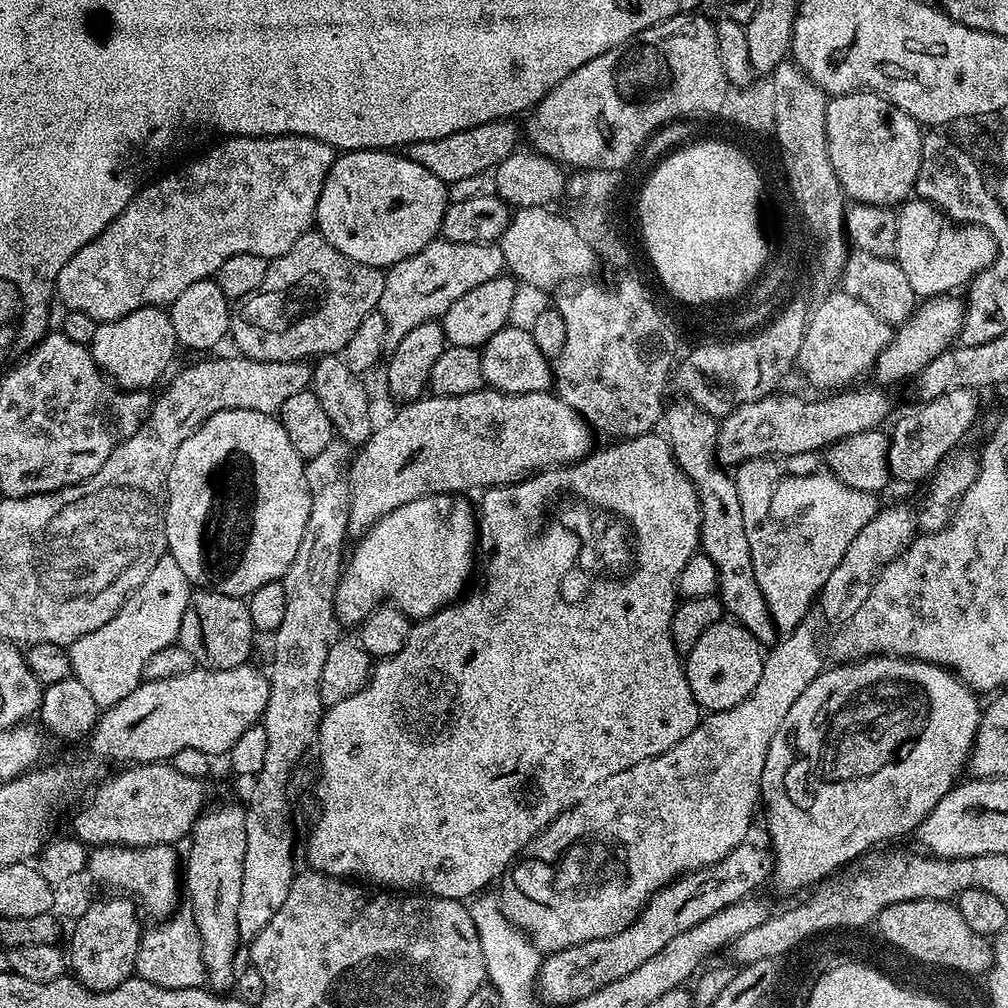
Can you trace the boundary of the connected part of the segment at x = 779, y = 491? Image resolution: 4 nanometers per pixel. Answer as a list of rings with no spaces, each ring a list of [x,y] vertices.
[[[803,452],[793,456],[761,456],[759,460],[743,461],[735,469],[734,479],[738,490],[738,502],[742,502],[742,522],[746,526],[746,538],[750,542],[750,554],[754,562],[754,574],[762,586],[770,588],[772,621],[781,633],[793,631],[805,623],[812,599],[823,593],[834,566],[842,562],[842,554],[854,542],[858,530],[870,522],[878,511],[877,493],[854,490],[846,486],[828,468],[827,459],[815,452]]]

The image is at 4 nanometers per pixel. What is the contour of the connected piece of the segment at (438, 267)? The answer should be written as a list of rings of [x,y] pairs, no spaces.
[[[437,238],[418,254],[392,265],[384,272],[382,298],[378,311],[388,323],[388,339],[395,342],[406,338],[414,326],[422,322],[442,318],[462,294],[490,282],[505,271],[504,259],[499,243],[459,244]]]

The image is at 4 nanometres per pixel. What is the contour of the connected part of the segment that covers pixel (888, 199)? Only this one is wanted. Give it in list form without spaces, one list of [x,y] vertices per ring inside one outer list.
[[[871,90],[833,96],[826,110],[826,142],[845,197],[857,204],[899,206],[913,195],[922,158],[921,125]]]

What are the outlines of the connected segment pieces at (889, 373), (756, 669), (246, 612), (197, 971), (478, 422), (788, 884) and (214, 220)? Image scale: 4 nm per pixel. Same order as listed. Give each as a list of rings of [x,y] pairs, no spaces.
[[[952,294],[927,297],[912,313],[912,317],[895,329],[891,342],[876,360],[874,376],[881,380],[877,380],[881,385],[896,384],[907,376],[917,377],[928,363],[934,361],[959,337],[965,305],[961,301],[959,304],[956,298]]]
[[[721,622],[710,626],[686,653],[686,675],[696,703],[708,712],[738,706],[758,686],[764,669],[762,646],[741,624]]]
[[[196,590],[188,598],[186,614],[182,614],[179,647],[184,647],[193,656],[197,665],[209,670],[230,670],[249,663],[252,652],[254,629],[250,622],[250,610],[241,597],[222,594],[211,590]]]
[[[181,899],[171,916],[155,924],[158,925],[141,935],[138,956],[135,958],[135,975],[167,989],[201,987],[206,980],[206,970],[192,900]]]
[[[481,390],[474,394],[462,394],[461,396],[437,396],[425,395],[423,398],[405,403],[384,425],[373,427],[372,434],[352,457],[352,469],[350,470],[350,522],[348,523],[348,535],[359,538],[371,530],[376,521],[381,520],[390,510],[398,510],[411,500],[417,500],[423,496],[442,496],[445,494],[468,494],[471,488],[487,490],[497,488],[499,484],[515,484],[533,472],[542,472],[546,468],[559,468],[566,464],[574,464],[584,459],[589,452],[593,451],[593,429],[578,415],[573,408],[566,406],[562,398],[551,391],[531,392],[530,394],[514,394],[513,392],[497,392],[495,390]]]
[[[881,654],[866,656],[855,662],[840,662],[835,666],[837,668],[825,667],[818,674],[818,678],[814,678],[814,682],[810,682],[810,686],[806,686],[806,690],[798,694],[798,702],[794,702],[794,706],[790,706],[790,711],[786,713],[786,718],[782,718],[782,726],[770,742],[770,750],[766,750],[766,766],[762,770],[760,795],[763,807],[768,807],[768,836],[772,839],[770,851],[774,863],[770,880],[771,883],[776,883],[776,888],[780,892],[800,892],[808,887],[811,889],[827,881],[833,874],[839,873],[841,871],[839,868],[843,864],[848,864],[851,860],[859,861],[877,846],[899,841],[896,839],[906,835],[907,832],[908,835],[915,833],[916,827],[926,818],[926,814],[930,814],[930,810],[934,810],[934,806],[938,806],[938,802],[942,802],[946,793],[965,775],[963,772],[968,768],[972,744],[978,734],[982,704],[976,701],[979,700],[977,693],[973,692],[956,673],[948,671],[940,664],[931,664],[925,660],[910,660],[907,656]]]
[[[233,136],[221,139],[221,141],[217,148],[210,149],[205,156],[190,161],[181,172],[172,172],[169,176],[154,181],[153,184],[145,183],[137,191],[134,199],[128,203],[126,210],[122,210],[122,214],[118,214],[118,218],[114,218],[114,222],[110,222],[110,226],[106,226],[106,230],[102,230],[102,234],[98,234],[98,238],[94,238],[86,246],[82,246],[82,250],[78,250],[78,254],[74,254],[74,258],[70,258],[70,262],[66,262],[66,266],[62,266],[62,270],[54,282],[54,292],[59,303],[61,300],[65,304],[63,307],[67,311],[90,314],[90,318],[94,318],[97,322],[103,322],[117,320],[139,308],[171,306],[178,298],[178,294],[182,294],[182,290],[187,290],[193,282],[202,282],[215,277],[216,273],[220,271],[222,262],[226,262],[226,258],[230,258],[234,254],[258,254],[271,262],[276,257],[286,254],[286,250],[290,250],[290,246],[294,246],[294,242],[298,242],[298,238],[302,238],[302,234],[310,231],[316,218],[318,198],[322,194],[326,174],[334,159],[334,149],[324,140],[315,140],[309,136]]]

